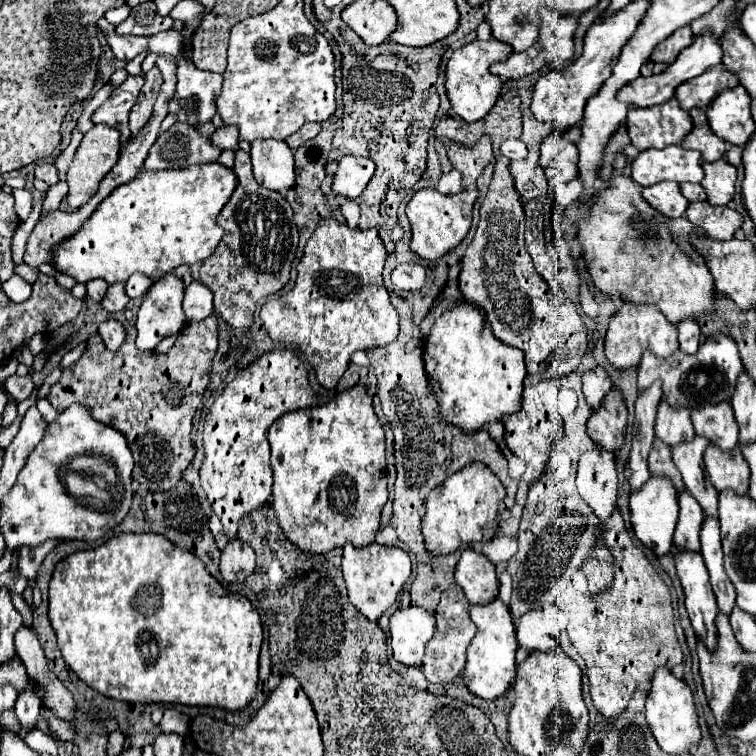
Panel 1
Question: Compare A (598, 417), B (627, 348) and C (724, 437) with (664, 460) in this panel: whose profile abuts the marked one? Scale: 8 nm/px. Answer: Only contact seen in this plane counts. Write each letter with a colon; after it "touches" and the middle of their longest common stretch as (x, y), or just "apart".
A: apart
B: apart
C: apart

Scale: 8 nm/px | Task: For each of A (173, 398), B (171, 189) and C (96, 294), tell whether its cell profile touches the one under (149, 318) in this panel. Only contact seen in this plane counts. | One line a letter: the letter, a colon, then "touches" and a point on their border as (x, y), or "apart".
A: touches (136, 344)
B: touches (163, 275)
C: apart

